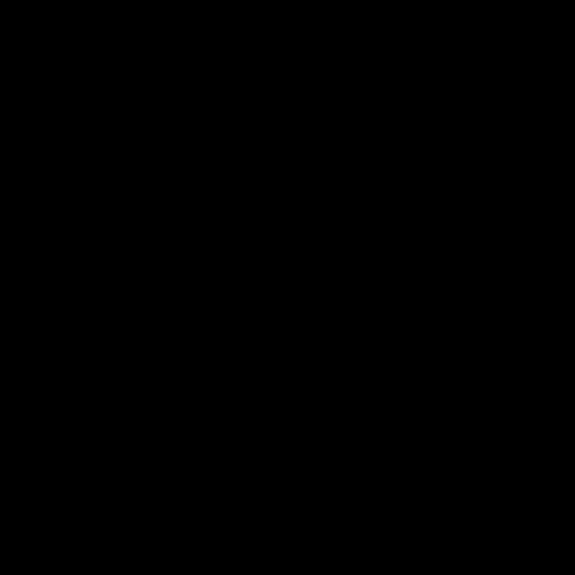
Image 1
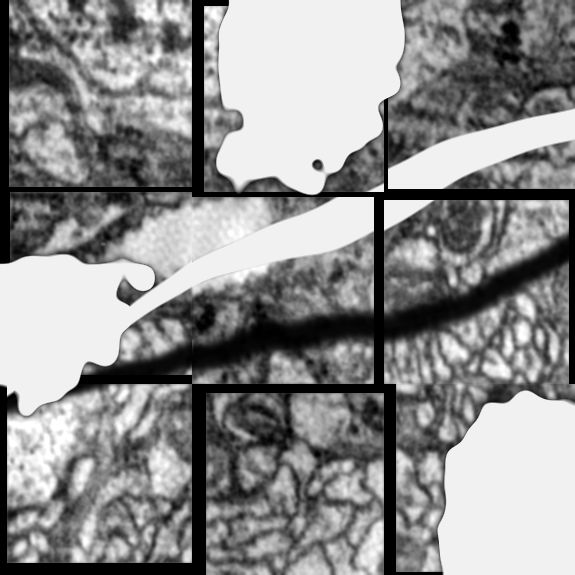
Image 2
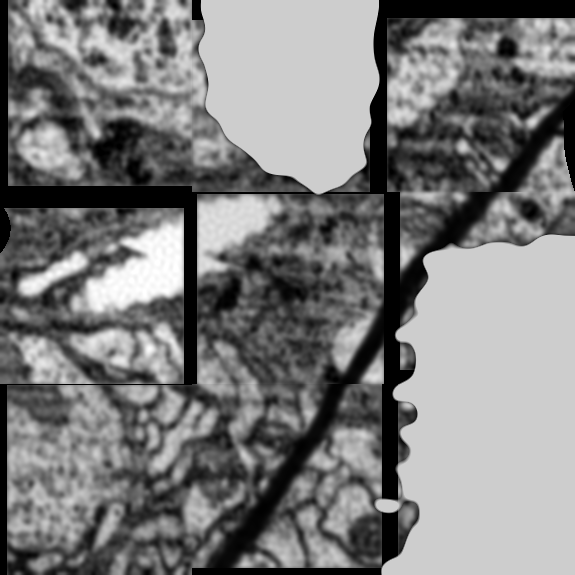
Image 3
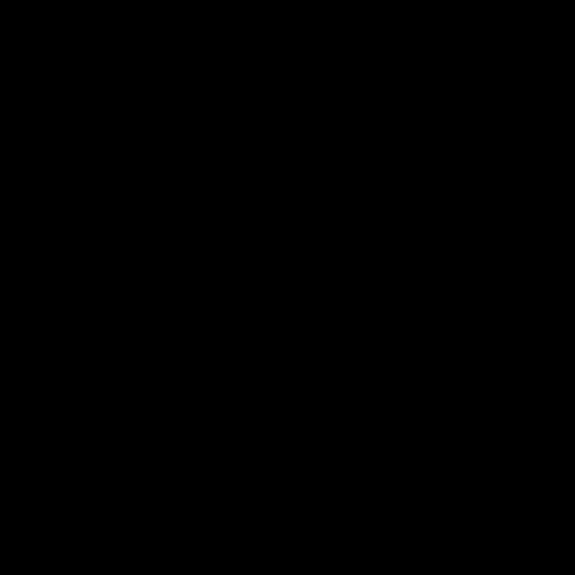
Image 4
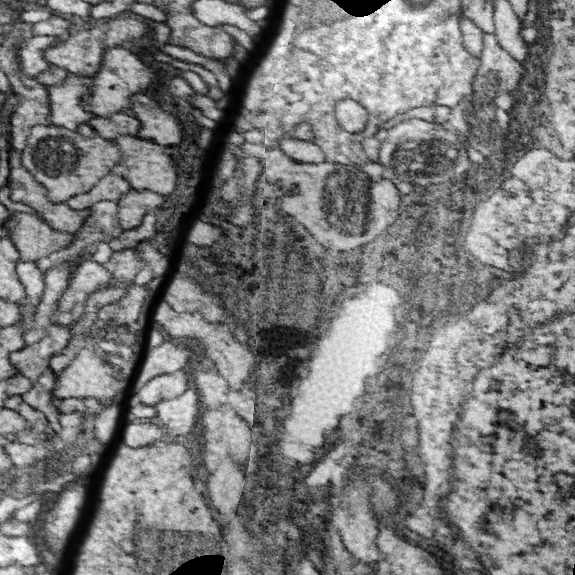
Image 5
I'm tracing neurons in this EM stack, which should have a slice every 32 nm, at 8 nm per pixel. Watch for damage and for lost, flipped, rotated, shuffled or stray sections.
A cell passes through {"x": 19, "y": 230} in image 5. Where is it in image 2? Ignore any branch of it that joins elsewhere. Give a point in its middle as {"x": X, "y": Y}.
{"x": 313, "y": 574}

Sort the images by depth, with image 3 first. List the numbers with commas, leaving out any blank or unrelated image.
3, 2, 5

